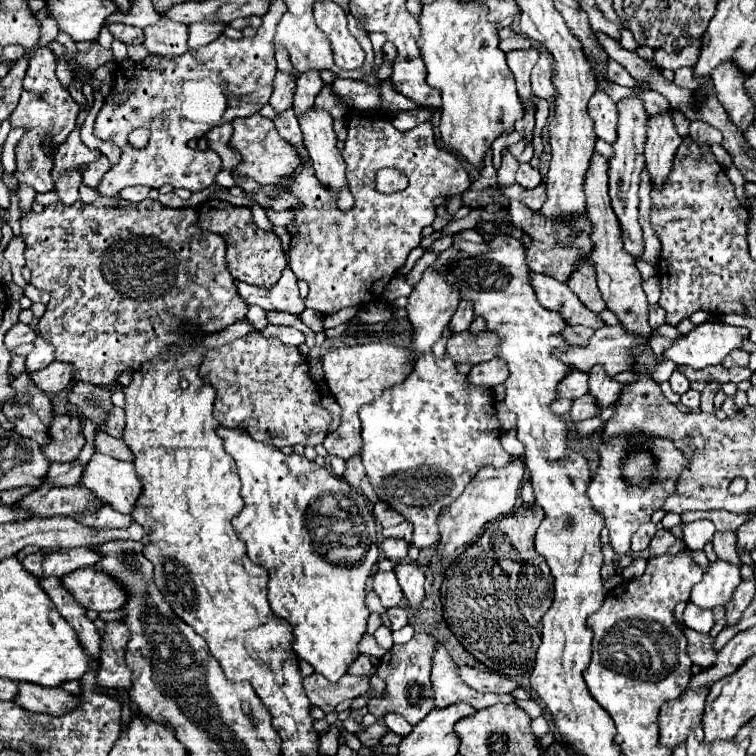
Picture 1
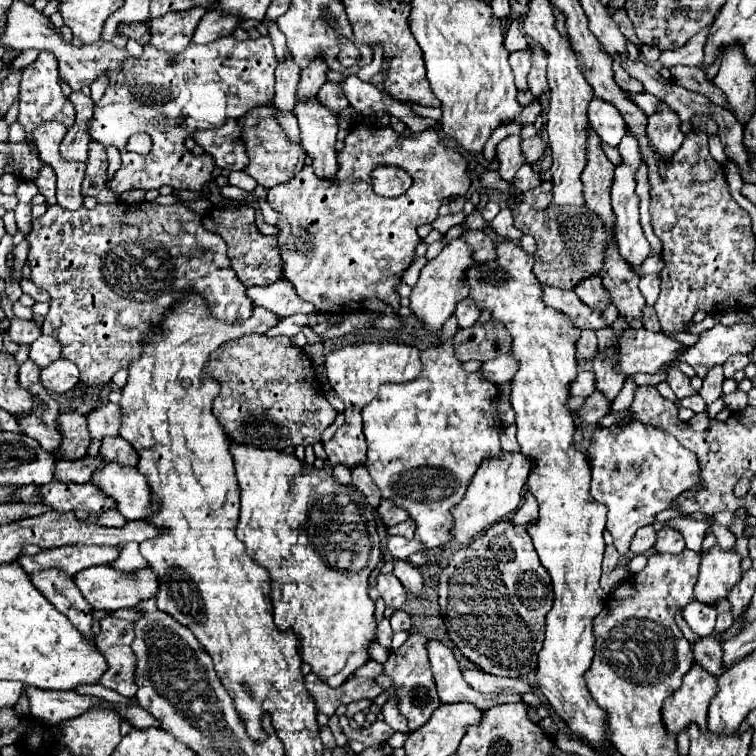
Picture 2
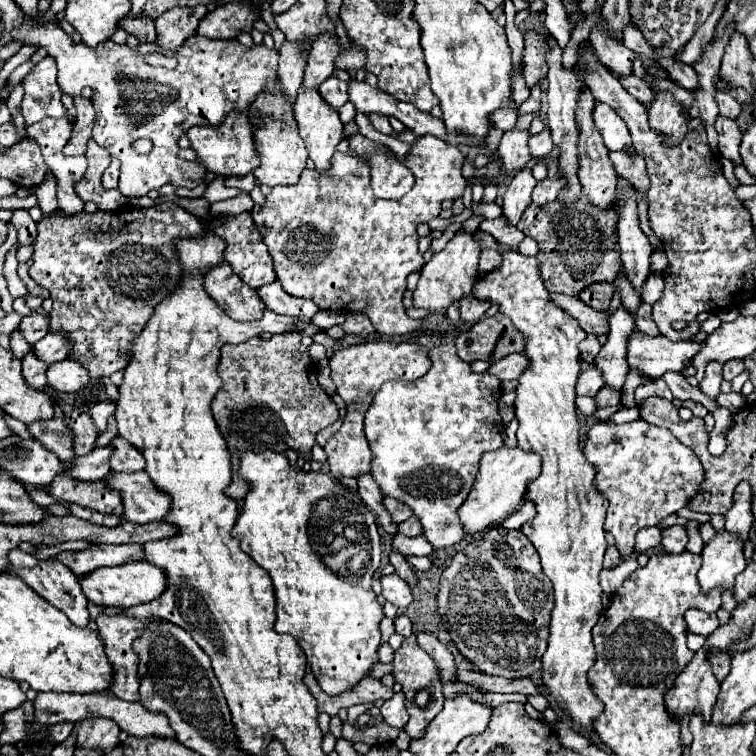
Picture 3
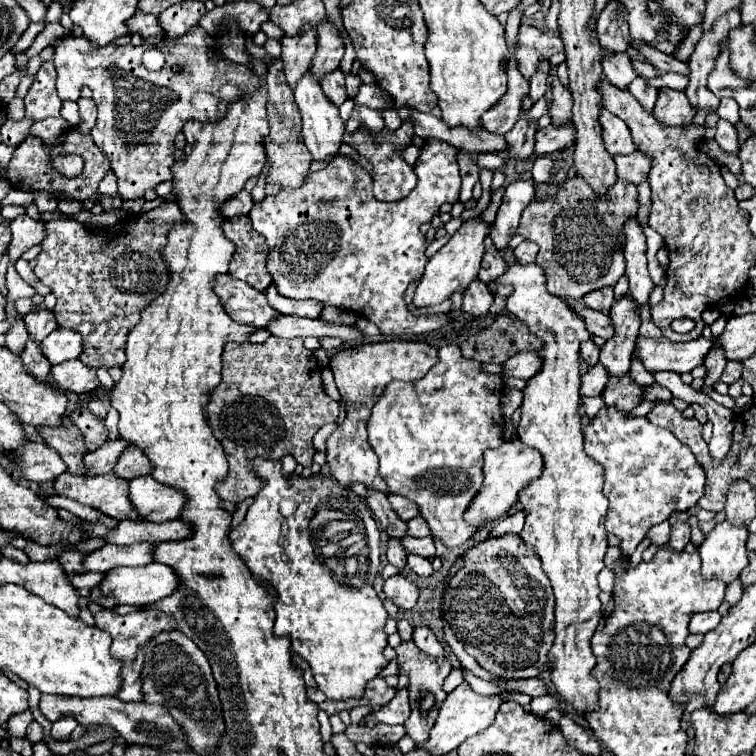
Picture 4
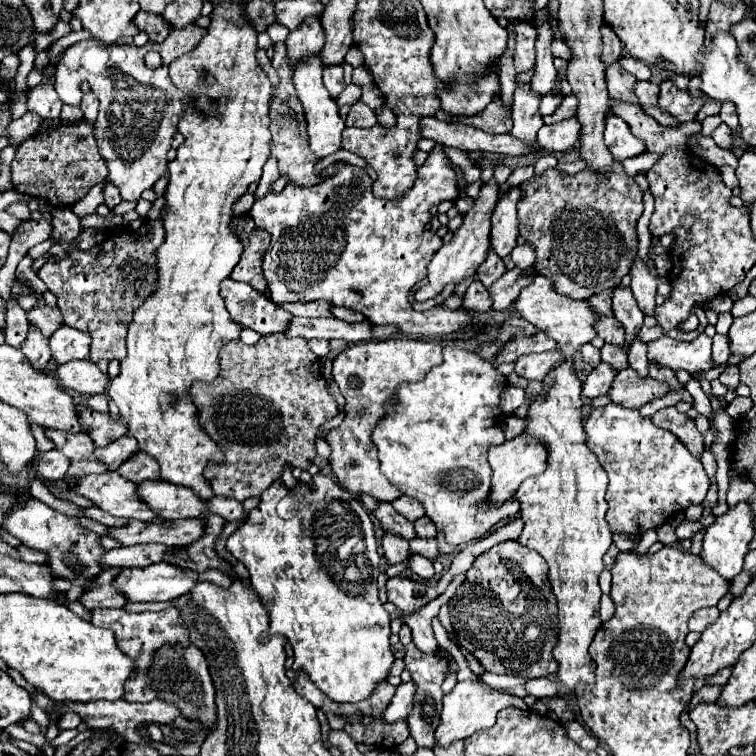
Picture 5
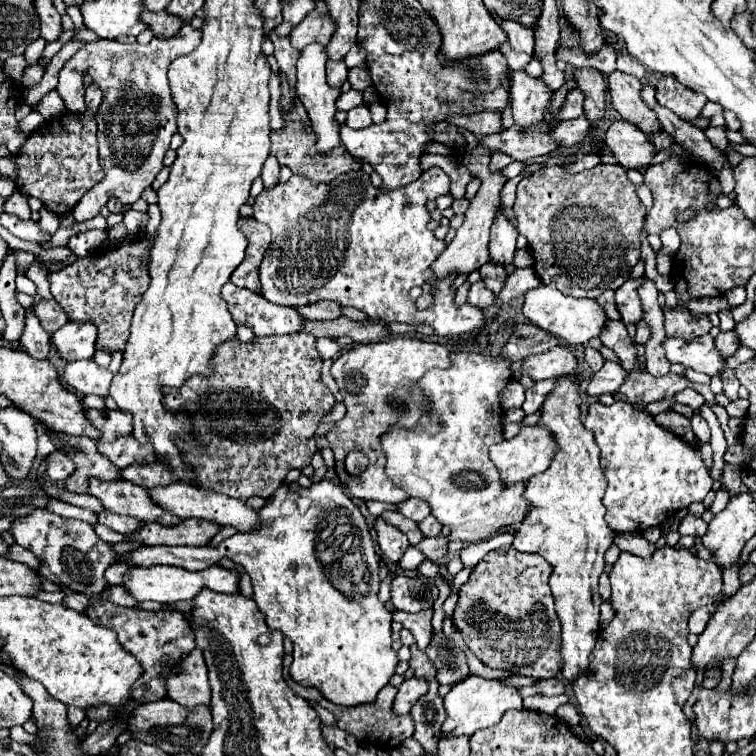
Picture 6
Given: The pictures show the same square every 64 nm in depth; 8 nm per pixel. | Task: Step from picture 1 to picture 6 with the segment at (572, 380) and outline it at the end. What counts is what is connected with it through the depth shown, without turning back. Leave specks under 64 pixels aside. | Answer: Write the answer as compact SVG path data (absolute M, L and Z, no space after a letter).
M604 362L604 366L592 374L586 394L600 396L600 394L614 394L618 386L624 382L626 370L616 362Z

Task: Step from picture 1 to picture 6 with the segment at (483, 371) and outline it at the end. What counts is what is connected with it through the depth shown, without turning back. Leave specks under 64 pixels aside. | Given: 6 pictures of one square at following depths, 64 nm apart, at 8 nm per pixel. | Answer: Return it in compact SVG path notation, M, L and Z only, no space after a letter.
M556 346L544 354L526 356L520 372L530 376L532 380L546 380L560 374L574 374L576 358L566 346Z

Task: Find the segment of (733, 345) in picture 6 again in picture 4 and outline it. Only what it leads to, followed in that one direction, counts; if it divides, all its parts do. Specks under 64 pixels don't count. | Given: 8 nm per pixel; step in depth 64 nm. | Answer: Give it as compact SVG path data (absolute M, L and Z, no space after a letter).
M712 348L704 360L704 368L708 370L706 378L704 378L704 388L714 388L716 382L720 382L720 376L722 376L722 370L726 366L726 360L724 360L724 354L720 348Z

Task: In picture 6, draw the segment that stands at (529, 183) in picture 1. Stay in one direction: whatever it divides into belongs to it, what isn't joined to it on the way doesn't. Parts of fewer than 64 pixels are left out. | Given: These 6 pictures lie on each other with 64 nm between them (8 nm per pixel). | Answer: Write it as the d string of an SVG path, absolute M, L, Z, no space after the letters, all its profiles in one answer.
M500 206L490 234L490 246L488 246L490 258L498 264L510 264L516 250L516 238L518 238L518 230L504 214L504 206Z

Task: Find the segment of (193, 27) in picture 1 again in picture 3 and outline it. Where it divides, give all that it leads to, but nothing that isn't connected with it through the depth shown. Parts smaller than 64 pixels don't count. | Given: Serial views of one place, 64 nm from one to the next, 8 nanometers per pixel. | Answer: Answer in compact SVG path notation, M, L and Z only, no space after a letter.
M242 2L222 4L204 16L196 32L200 36L228 40L228 38L236 38L240 32L250 32L252 22L256 18L258 16L248 8L248 4Z

